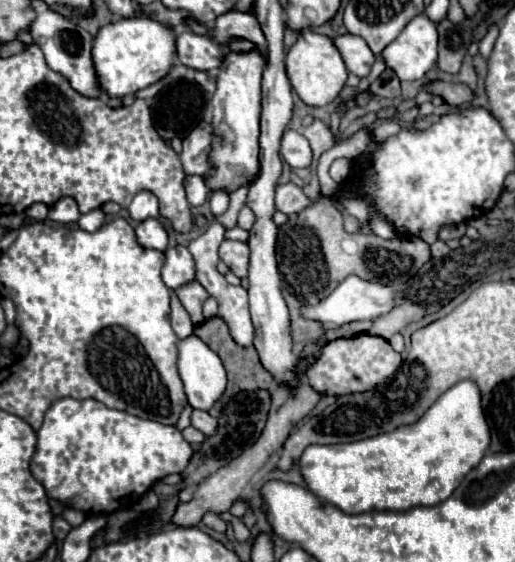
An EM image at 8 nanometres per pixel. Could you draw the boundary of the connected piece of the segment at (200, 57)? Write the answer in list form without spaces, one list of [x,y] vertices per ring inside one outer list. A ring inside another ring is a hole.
[[[191,30],[179,34],[175,38],[177,58],[195,70],[215,70],[223,62],[223,48],[207,36],[193,34]]]

